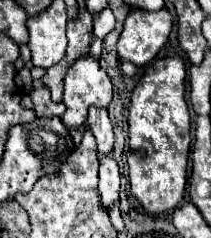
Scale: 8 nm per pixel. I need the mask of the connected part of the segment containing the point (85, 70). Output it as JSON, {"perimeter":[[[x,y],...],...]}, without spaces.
{"perimeter":[[[82,57],[76,61],[64,79],[64,105],[68,107],[62,123],[68,129],[86,125],[92,105],[106,109],[112,103],[112,83],[96,59]]]}

